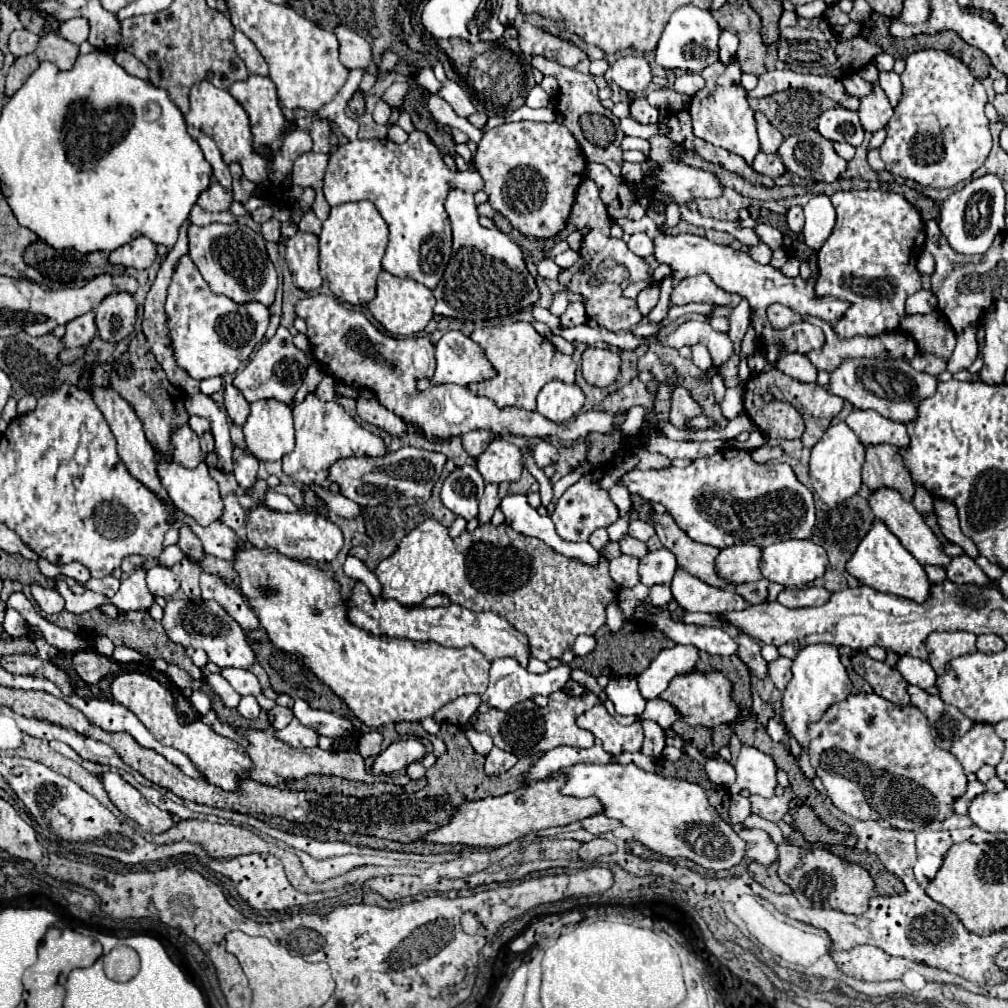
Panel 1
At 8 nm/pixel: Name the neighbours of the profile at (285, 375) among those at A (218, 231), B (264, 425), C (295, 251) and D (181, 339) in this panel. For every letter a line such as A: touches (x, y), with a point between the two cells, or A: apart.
A: apart
B: touches (271, 398)
C: apart
D: touches (243, 365)

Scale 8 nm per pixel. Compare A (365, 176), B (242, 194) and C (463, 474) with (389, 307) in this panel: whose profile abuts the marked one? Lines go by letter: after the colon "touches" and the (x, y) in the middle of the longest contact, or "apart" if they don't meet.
A: touches (408, 278)
B: apart
C: apart

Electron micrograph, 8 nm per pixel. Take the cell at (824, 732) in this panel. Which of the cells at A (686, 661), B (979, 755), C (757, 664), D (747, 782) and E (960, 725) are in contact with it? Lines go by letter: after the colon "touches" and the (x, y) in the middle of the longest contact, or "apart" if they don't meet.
A: apart
B: touches (957, 761)
C: apart
D: apart
E: touches (929, 727)

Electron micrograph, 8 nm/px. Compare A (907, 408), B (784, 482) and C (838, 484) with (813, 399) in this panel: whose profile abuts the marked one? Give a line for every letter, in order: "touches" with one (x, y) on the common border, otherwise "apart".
A: touches (835, 394)
B: apart
C: touches (821, 436)

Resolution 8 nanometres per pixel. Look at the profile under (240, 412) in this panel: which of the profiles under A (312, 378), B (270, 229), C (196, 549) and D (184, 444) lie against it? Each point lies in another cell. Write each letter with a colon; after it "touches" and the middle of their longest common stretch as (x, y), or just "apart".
A: apart
B: apart
C: apart
D: apart

